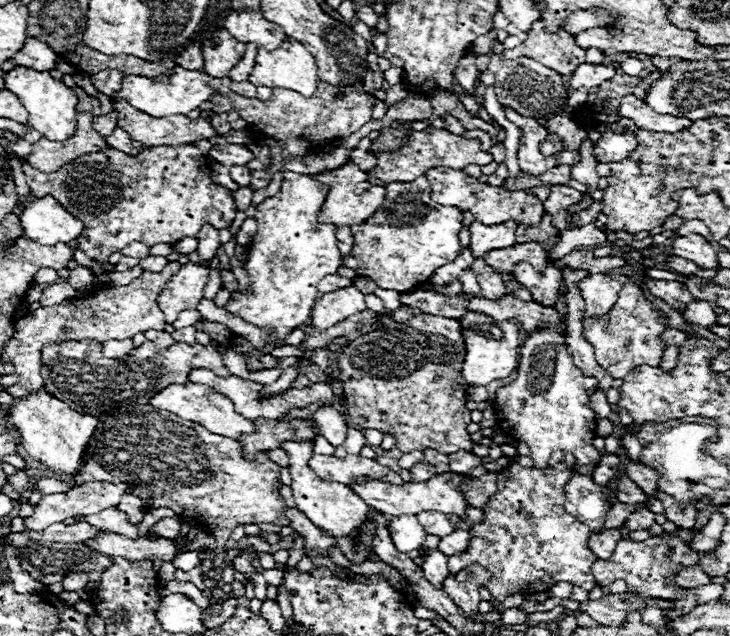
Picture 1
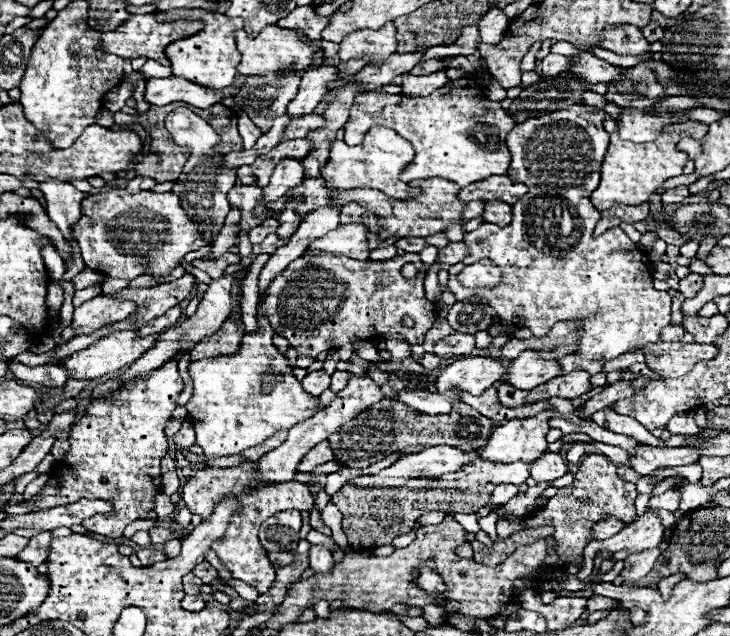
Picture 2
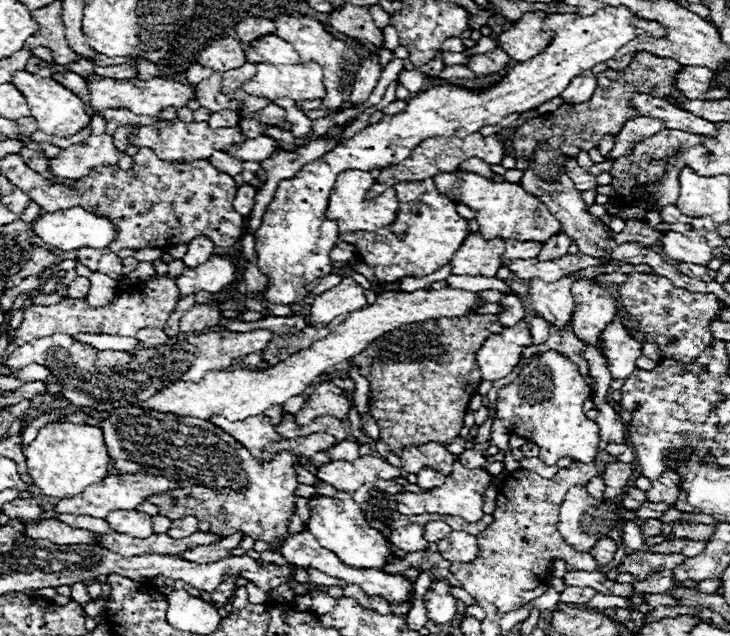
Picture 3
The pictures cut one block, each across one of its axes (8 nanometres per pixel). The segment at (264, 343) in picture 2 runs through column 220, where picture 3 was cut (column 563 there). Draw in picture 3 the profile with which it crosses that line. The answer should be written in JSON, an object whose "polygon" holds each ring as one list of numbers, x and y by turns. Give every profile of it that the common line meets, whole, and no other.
{"polygon":[[542,352,528,362,512,384,498,390,496,418,510,434,522,436,540,448,538,458,554,466,562,456,576,462,594,462,598,454,600,428,594,420,588,420,582,404,590,398,590,388,578,366,558,352]]}

